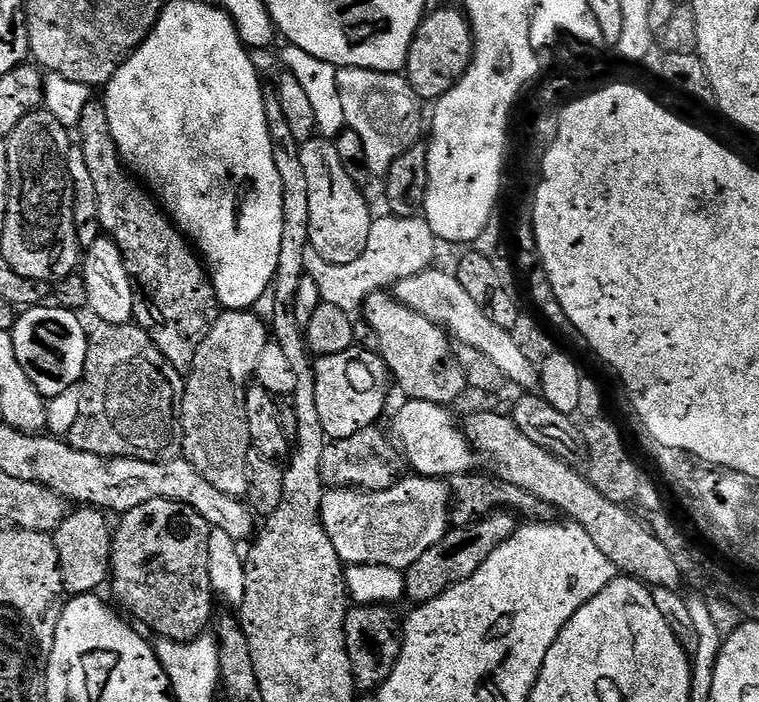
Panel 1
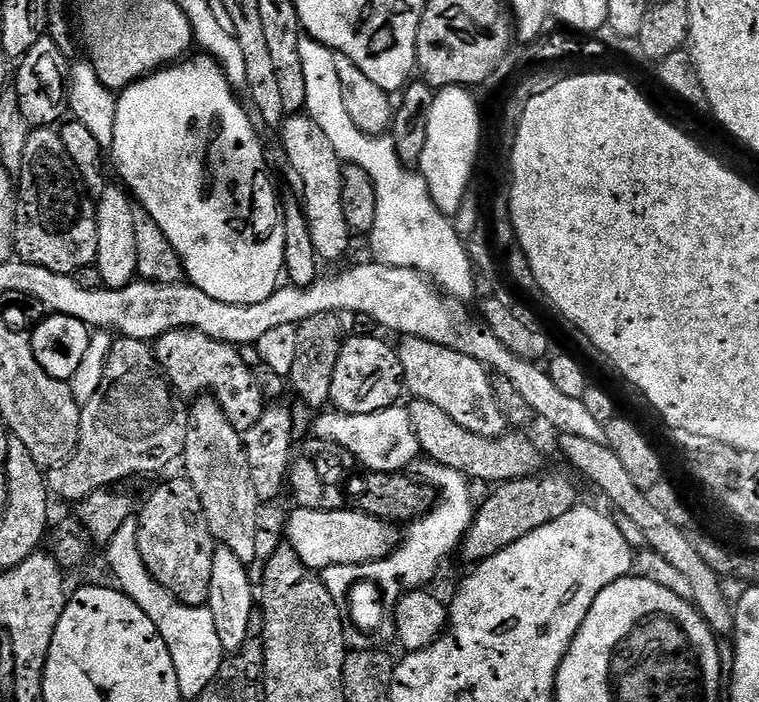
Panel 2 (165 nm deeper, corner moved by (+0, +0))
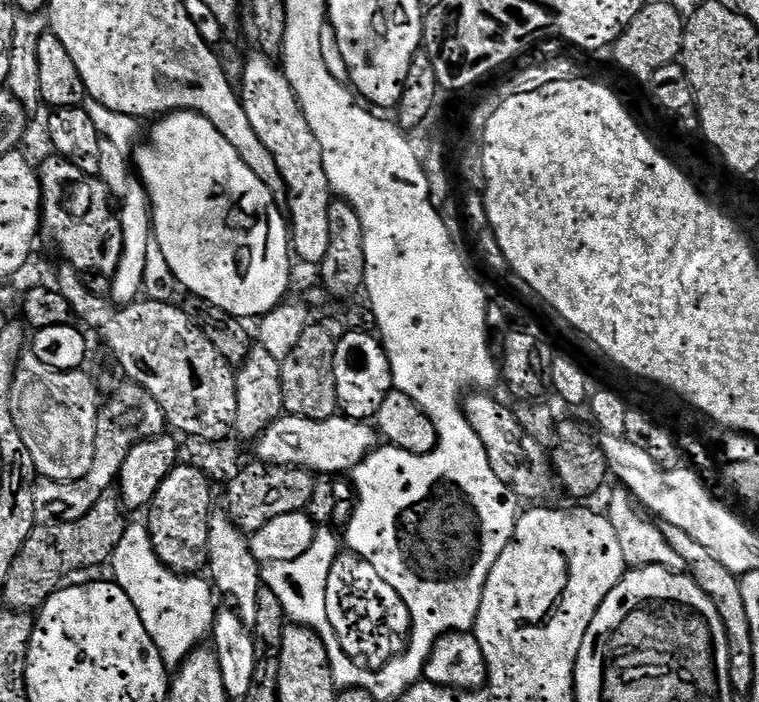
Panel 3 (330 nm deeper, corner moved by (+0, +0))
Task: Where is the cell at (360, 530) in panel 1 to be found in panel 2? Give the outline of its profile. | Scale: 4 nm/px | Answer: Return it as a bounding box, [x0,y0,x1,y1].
[287,506,398,570]

